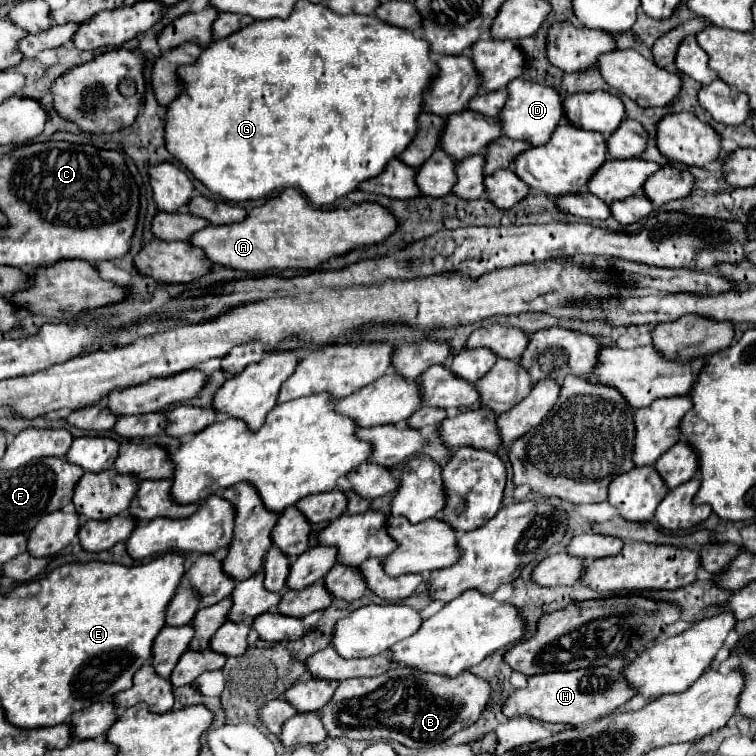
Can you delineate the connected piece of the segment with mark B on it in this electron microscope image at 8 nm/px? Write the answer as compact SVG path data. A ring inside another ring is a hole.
M396 667L378 677L340 681L336 693L318 715L328 737L396 741L412 749L438 745L456 731L470 727L484 711L490 697L488 681L464 671L448 679L442 675L420 673L416 669ZM388 729L388 731L380 731Z

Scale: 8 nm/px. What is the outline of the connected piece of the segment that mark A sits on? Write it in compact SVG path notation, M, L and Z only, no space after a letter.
M284 189L282 195L252 209L240 223L206 227L192 237L212 263L244 269L316 269L324 261L346 255L356 247L386 241L398 227L398 219L380 203L358 203L348 209L314 209L298 189Z

